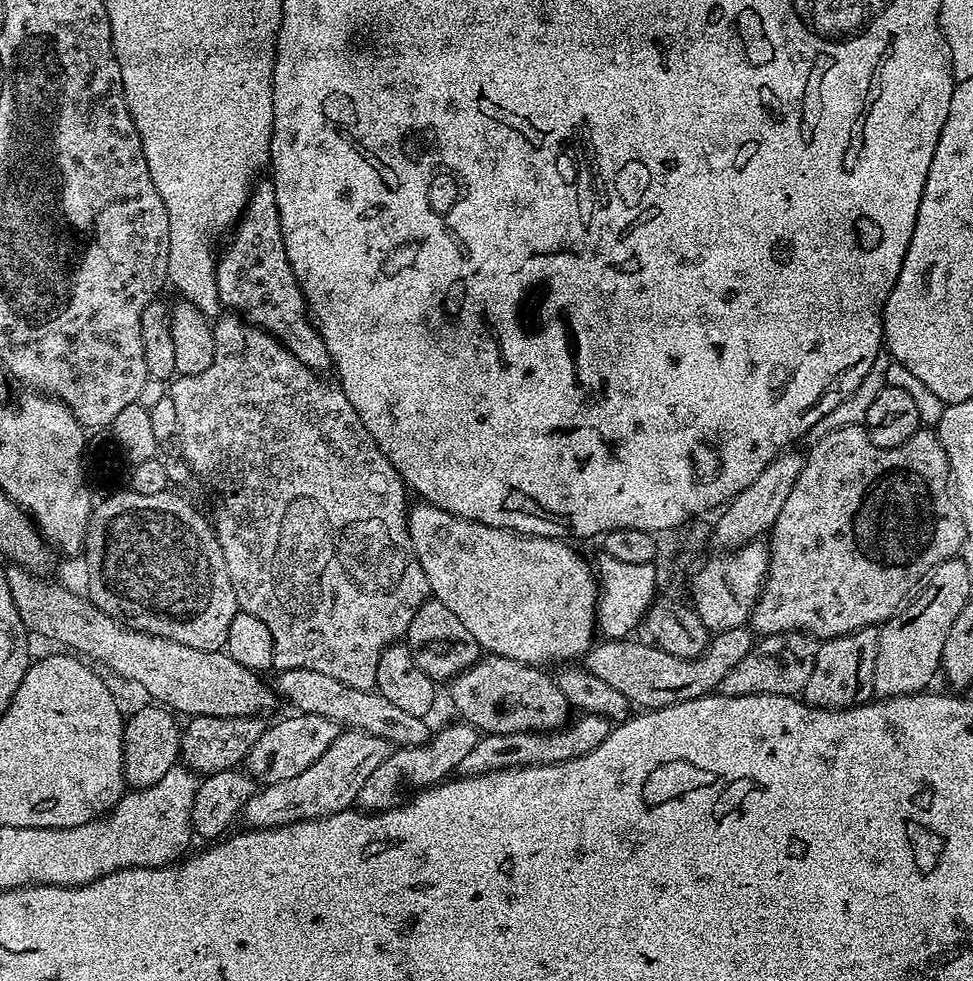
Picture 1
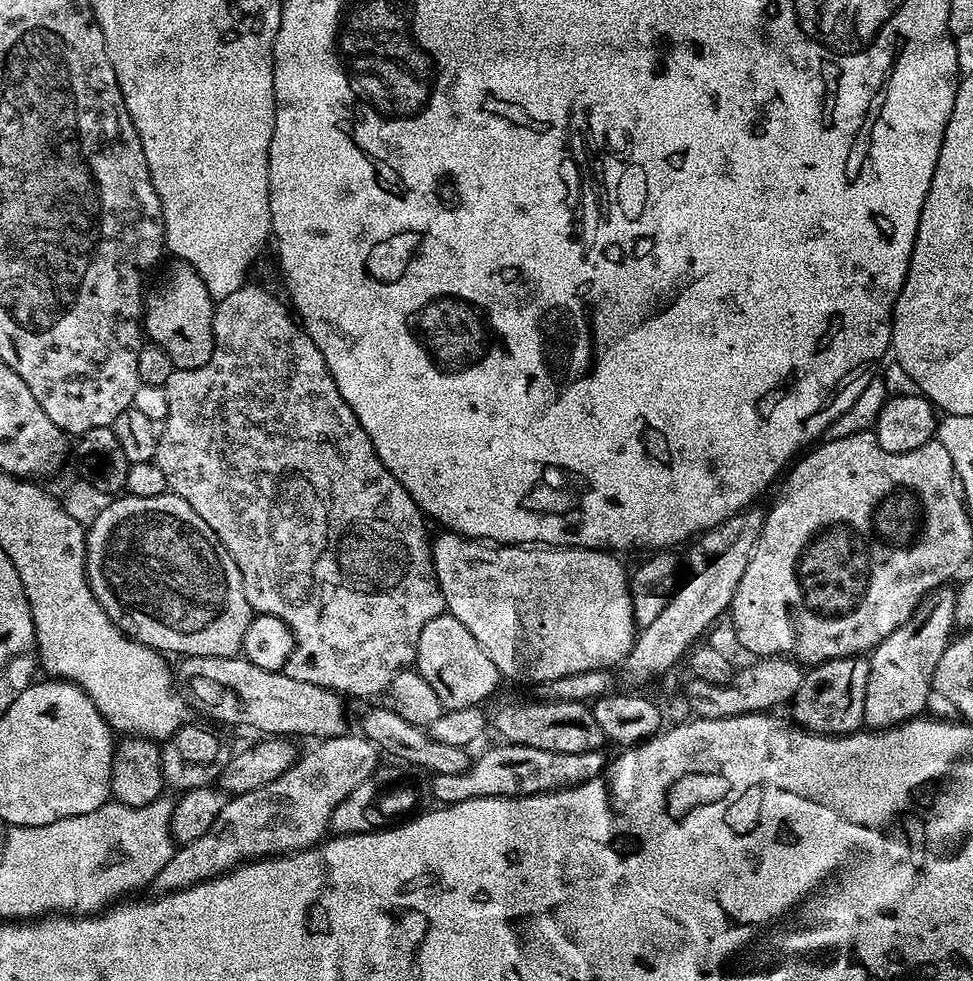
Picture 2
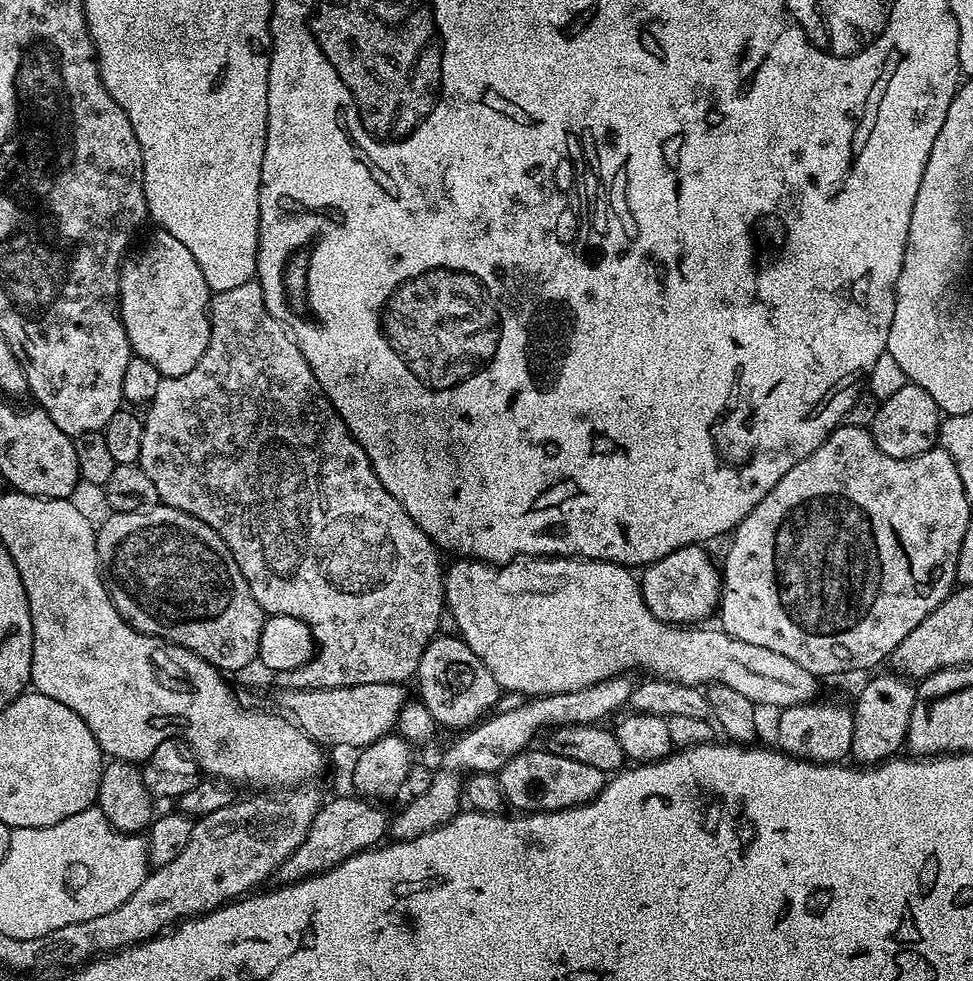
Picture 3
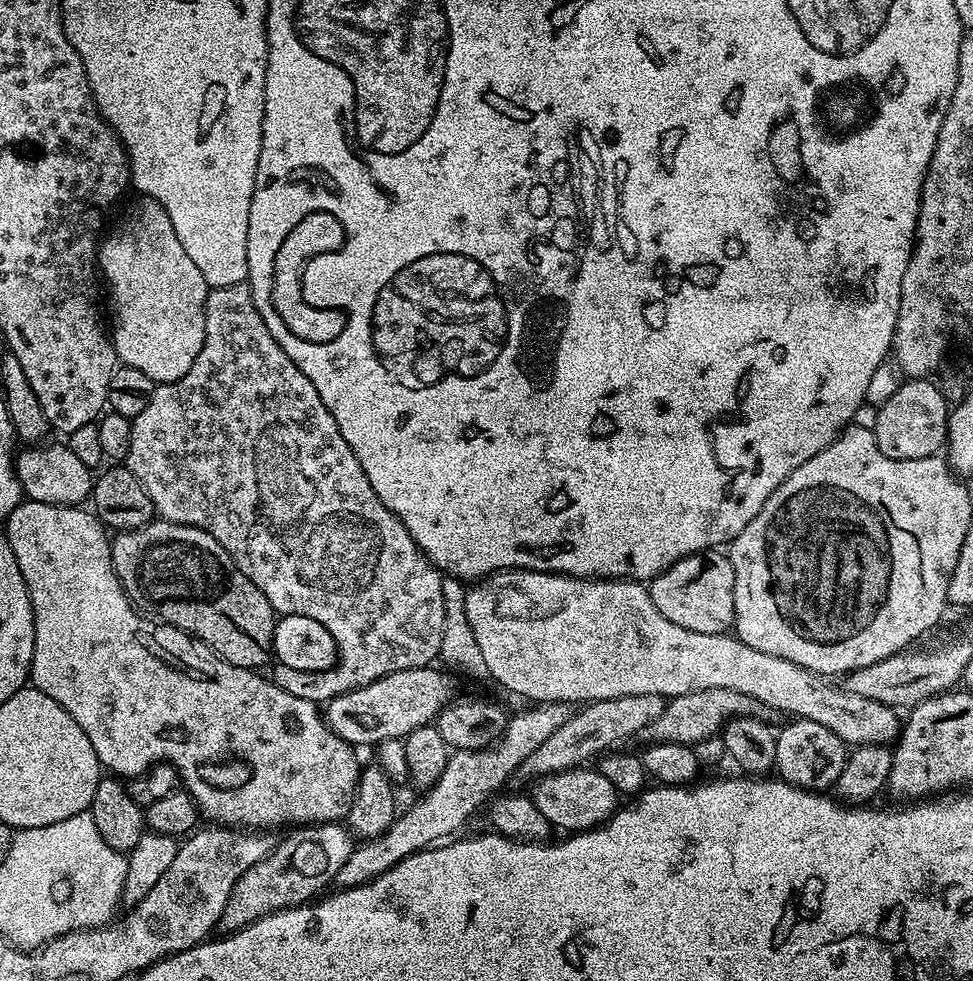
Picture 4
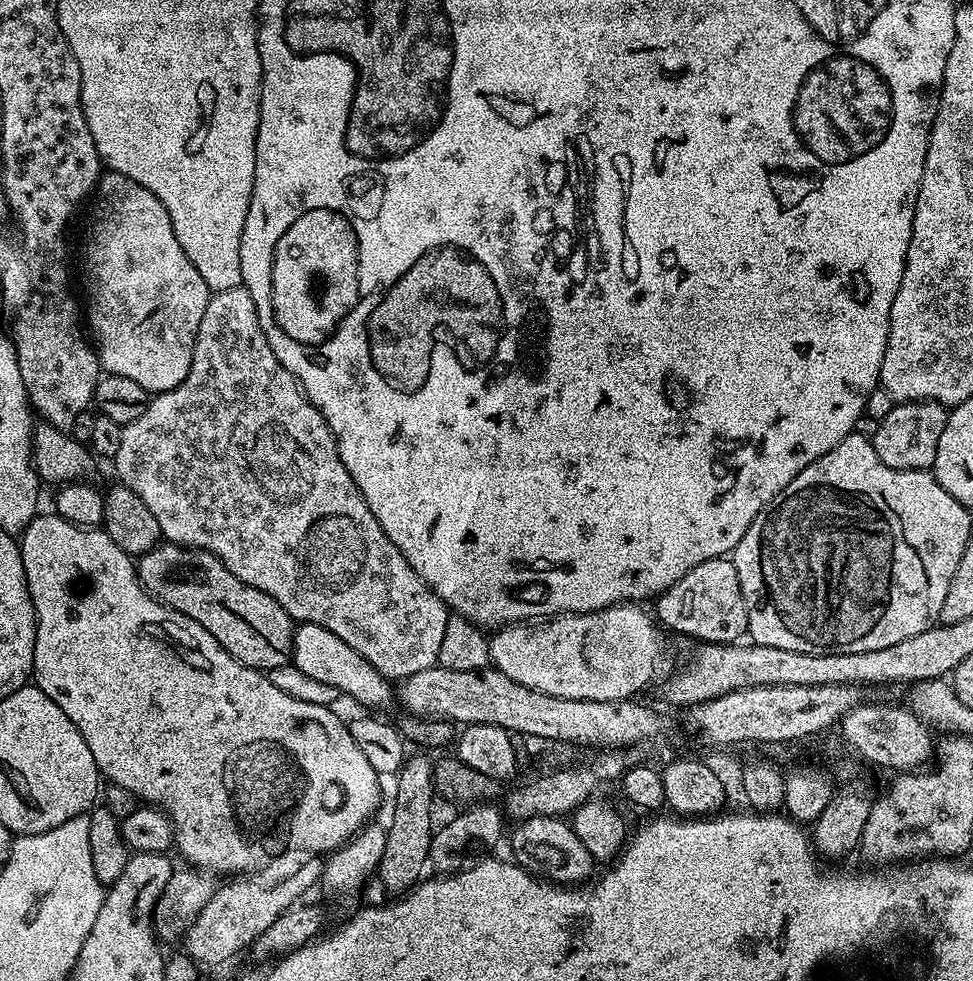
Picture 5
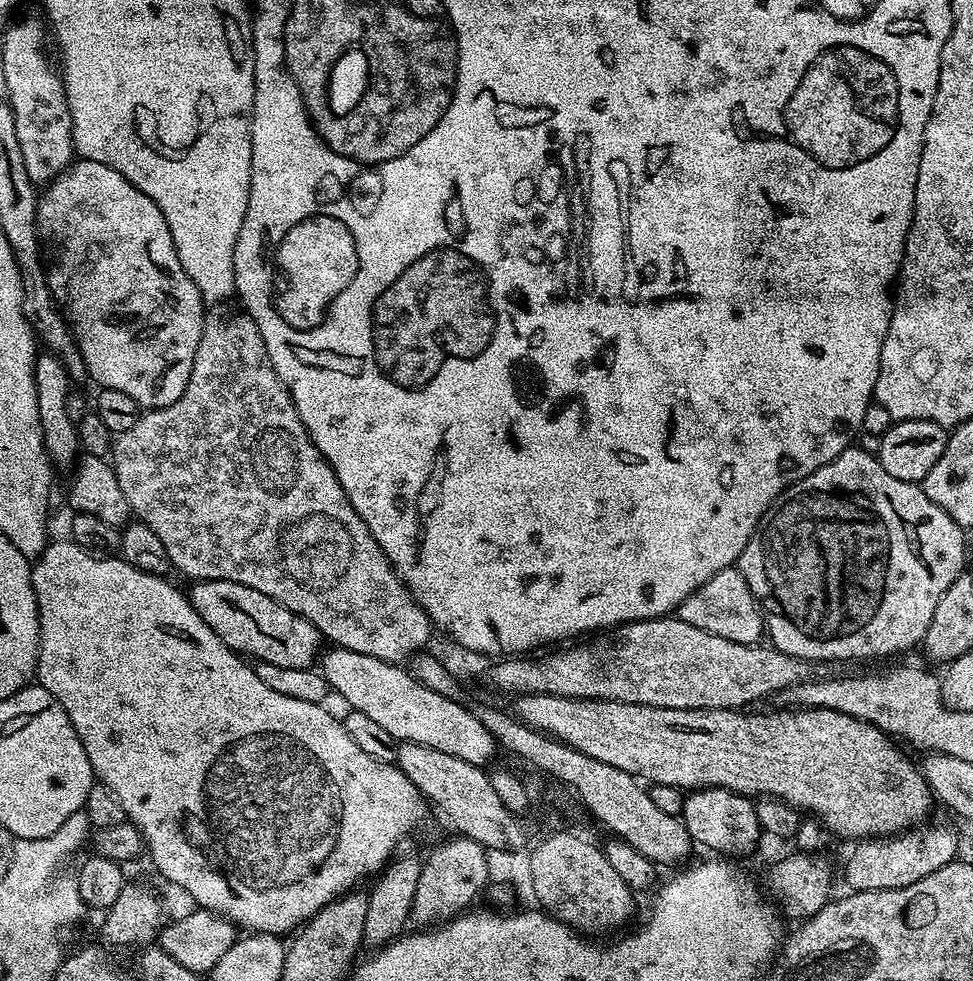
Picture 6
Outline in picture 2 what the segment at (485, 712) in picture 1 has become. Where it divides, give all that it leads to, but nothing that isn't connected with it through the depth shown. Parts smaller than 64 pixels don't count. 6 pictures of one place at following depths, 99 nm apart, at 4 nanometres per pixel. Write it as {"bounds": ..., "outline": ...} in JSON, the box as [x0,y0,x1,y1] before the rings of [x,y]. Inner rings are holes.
{"bounds":[490,700,605,754],"outline":[[[512,700],[504,704],[496,713],[491,713],[490,724],[501,741],[509,744],[525,744],[538,746],[538,750],[554,750],[564,754],[580,754],[595,752],[605,747],[602,726],[594,718],[591,707],[587,703],[571,700],[524,700],[519,704]]]}

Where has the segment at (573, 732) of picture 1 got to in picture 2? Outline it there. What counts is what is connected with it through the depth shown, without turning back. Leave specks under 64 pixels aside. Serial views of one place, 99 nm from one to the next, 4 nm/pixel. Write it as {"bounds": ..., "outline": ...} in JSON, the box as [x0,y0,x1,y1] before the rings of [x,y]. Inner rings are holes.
{"bounds":[432,742,606,805],"outline":[[[496,742],[480,757],[469,763],[465,772],[458,774],[435,774],[432,780],[432,796],[437,805],[457,804],[475,796],[529,796],[539,792],[550,792],[557,788],[570,788],[601,775],[606,766],[605,753],[582,752],[564,754],[554,750],[538,750],[538,746]]]}

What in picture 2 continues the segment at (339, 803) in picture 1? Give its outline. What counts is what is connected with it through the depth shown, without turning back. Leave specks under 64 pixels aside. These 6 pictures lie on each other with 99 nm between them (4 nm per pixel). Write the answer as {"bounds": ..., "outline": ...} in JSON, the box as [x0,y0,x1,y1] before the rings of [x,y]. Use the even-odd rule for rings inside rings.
{"bounds":[154,734,378,894],"outline":[[[345,734],[342,736],[326,736],[315,741],[316,744],[308,753],[301,755],[297,759],[294,766],[290,766],[290,770],[286,770],[286,774],[282,774],[282,778],[274,778],[274,782],[270,782],[266,786],[258,786],[258,790],[250,790],[241,796],[234,796],[225,799],[222,810],[218,814],[218,818],[214,818],[214,826],[210,826],[210,830],[206,830],[206,834],[202,834],[202,838],[194,838],[194,842],[189,844],[181,844],[176,849],[176,853],[170,858],[170,862],[166,862],[166,866],[162,866],[162,870],[156,875],[154,881],[154,888],[157,893],[163,894],[166,892],[177,892],[180,888],[189,888],[203,880],[209,880],[215,876],[221,876],[223,872],[228,872],[230,869],[235,868],[236,865],[245,863],[249,860],[262,860],[266,856],[282,856],[291,854],[293,852],[300,852],[303,848],[311,848],[317,842],[325,839],[326,833],[329,829],[334,806],[338,806],[338,802],[342,802],[342,798],[346,798],[346,794],[350,794],[350,790],[354,790],[354,786],[358,786],[358,782],[366,782],[366,778],[370,778],[370,774],[378,766],[378,749],[376,745],[371,744],[363,734]]]}

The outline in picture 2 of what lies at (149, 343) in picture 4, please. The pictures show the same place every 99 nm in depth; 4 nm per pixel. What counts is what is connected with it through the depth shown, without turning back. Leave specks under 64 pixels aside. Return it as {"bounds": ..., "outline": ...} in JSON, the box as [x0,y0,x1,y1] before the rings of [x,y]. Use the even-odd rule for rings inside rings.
{"bounds":[142,263,214,369],"outline":[[[173,263],[172,273],[164,284],[147,293],[144,301],[142,328],[151,343],[162,346],[170,354],[177,369],[197,368],[210,362],[212,353],[212,314],[214,301],[206,290],[206,282],[190,265]]]}

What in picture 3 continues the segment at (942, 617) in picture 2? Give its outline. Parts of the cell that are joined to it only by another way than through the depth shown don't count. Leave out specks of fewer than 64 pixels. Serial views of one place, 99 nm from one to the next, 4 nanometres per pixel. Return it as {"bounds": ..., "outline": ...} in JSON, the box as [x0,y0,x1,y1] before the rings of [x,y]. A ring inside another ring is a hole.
{"bounds":[850,674,916,766],"outline":[[[899,674],[887,675],[874,677],[854,703],[854,738],[850,756],[860,766],[875,766],[893,759],[899,753],[896,751],[903,749],[908,739],[910,710],[914,710],[916,688]]]}

